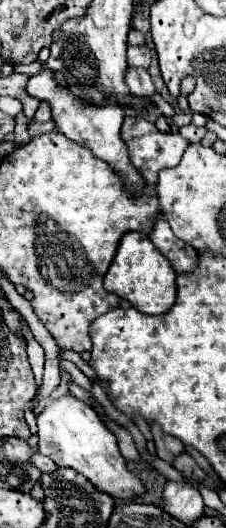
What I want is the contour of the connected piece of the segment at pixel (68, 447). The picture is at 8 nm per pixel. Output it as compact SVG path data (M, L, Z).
M65 393L59 399L53 399L39 415L37 415L37 427L39 427L39 453L51 457L59 467L73 467L81 475L89 477L97 489L103 489L109 495L115 495L117 499L133 499L139 493L145 491L139 477L129 473L125 459L119 453L115 435L101 423L95 409L91 409L87 403L79 401L71 393Z

